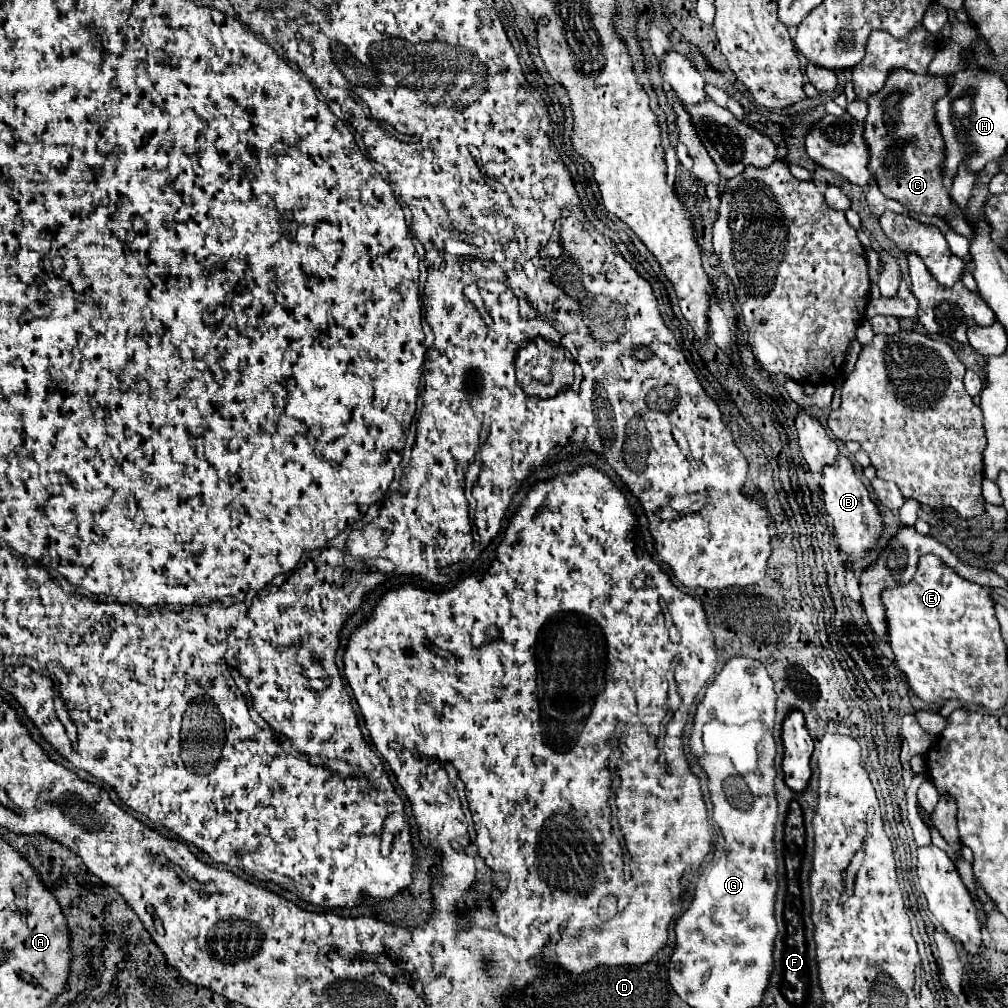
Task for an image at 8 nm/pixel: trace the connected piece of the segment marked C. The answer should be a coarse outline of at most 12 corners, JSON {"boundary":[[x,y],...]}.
{"boundary":[[893,71],[867,101],[885,197],[971,225],[943,187],[935,103],[945,77]]}

